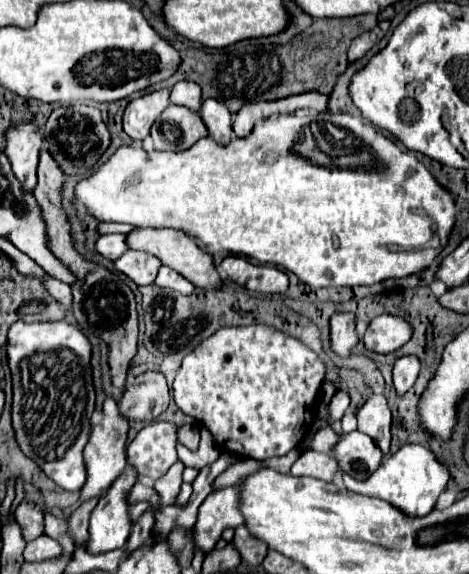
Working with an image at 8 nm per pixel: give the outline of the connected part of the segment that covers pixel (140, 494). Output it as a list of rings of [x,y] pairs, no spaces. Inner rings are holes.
[[[137,483],[137,485],[131,489],[129,501],[131,501],[131,503],[137,503],[137,501],[149,501],[151,507],[157,507],[157,505],[159,505],[159,495],[157,495],[157,491],[155,491],[153,487],[147,487],[147,485]]]

